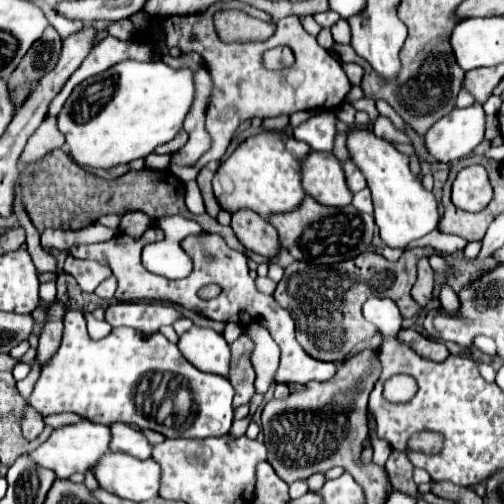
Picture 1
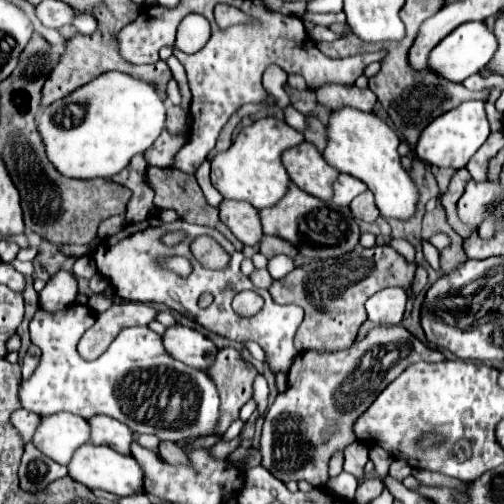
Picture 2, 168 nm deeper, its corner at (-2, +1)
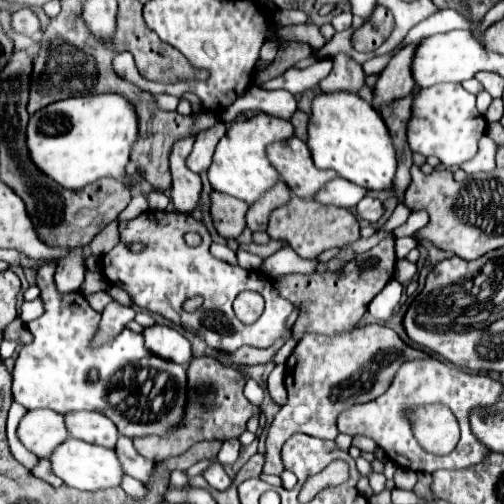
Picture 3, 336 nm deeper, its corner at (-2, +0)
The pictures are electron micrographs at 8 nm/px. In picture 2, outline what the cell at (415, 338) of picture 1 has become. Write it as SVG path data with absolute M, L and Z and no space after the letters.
M402 325L374 327L350 349L298 353L288 371L288 389L276 397L264 417L262 467L282 483L306 479L310 485L324 487L330 457L356 441L354 421L390 381L416 361L444 361L444 355L420 343Z

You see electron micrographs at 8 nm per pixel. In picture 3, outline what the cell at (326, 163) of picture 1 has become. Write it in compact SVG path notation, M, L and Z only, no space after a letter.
M296 136L272 144L268 148L268 160L274 164L282 180L298 198L314 198L326 182L336 178L334 170L318 170L314 166L310 148Z

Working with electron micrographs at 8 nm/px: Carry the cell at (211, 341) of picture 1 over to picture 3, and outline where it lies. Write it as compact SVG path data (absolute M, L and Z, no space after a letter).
M150 326L144 330L144 340L150 352L162 356L164 360L188 366L192 362L192 344L170 326Z

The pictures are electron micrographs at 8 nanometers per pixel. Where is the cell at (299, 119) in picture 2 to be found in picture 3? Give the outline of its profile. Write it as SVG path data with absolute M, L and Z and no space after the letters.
M256 86L248 88L230 108L226 108L220 116L222 122L234 122L238 114L244 110L258 110L276 118L290 120L296 112L296 100L288 90L260 90Z

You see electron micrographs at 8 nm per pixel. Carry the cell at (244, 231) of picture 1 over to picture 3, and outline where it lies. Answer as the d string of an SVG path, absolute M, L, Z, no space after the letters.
M212 192L212 218L220 236L238 238L246 228L248 204L228 194Z

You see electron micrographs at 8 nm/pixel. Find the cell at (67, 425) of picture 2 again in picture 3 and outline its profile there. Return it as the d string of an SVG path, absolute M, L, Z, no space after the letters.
M50 410L28 412L20 420L18 438L38 458L48 458L62 442L68 440L64 416Z

